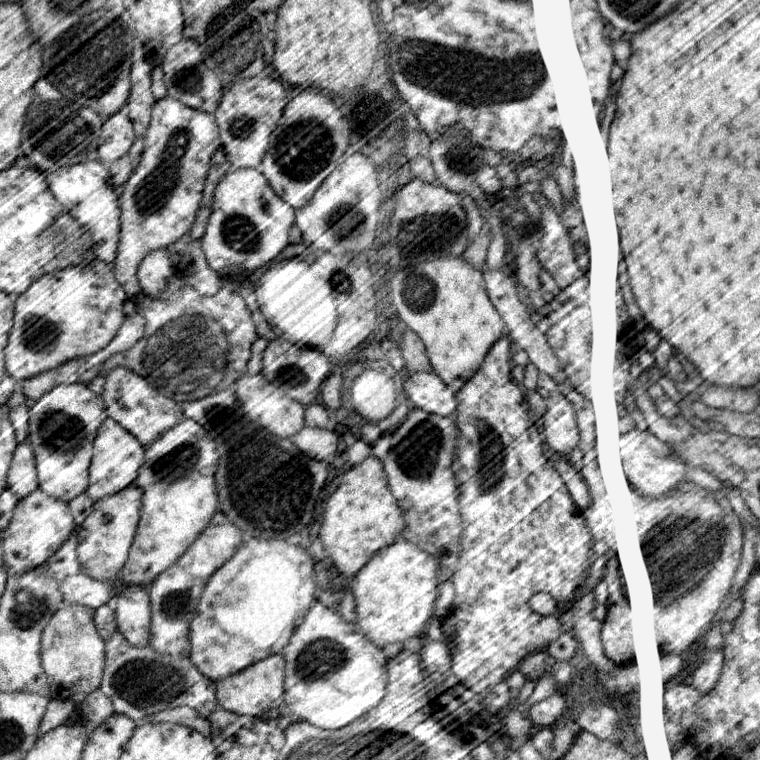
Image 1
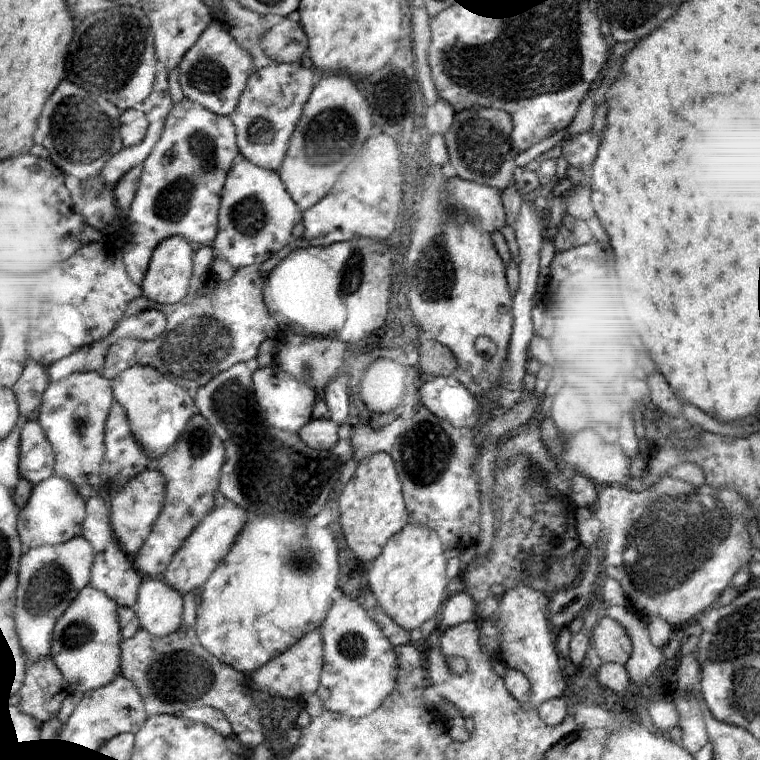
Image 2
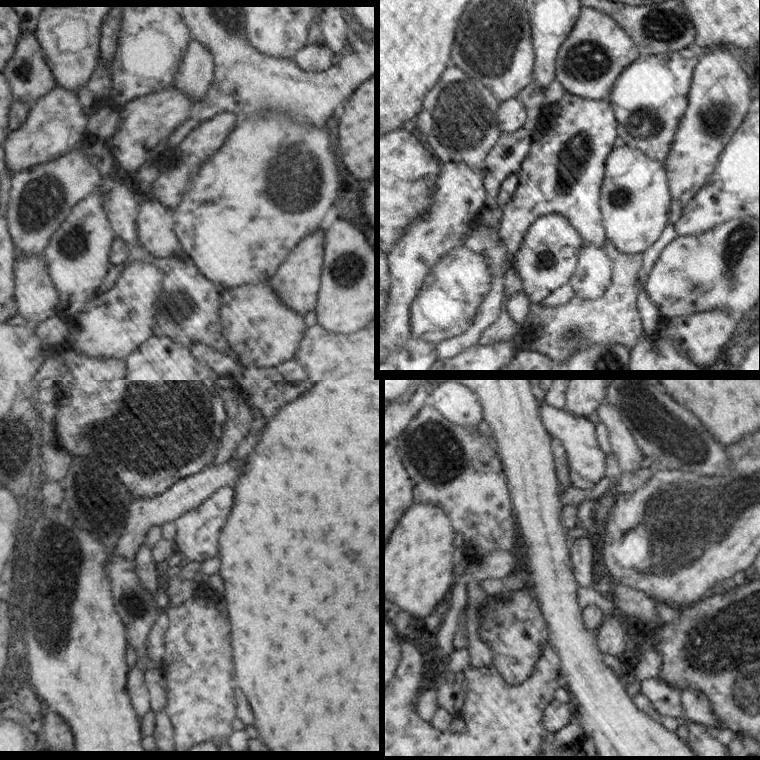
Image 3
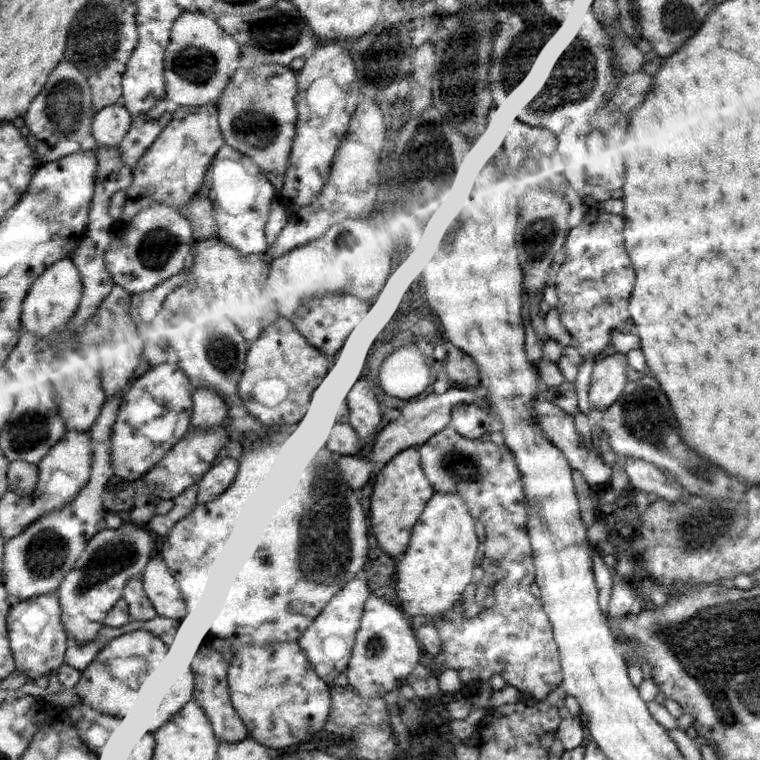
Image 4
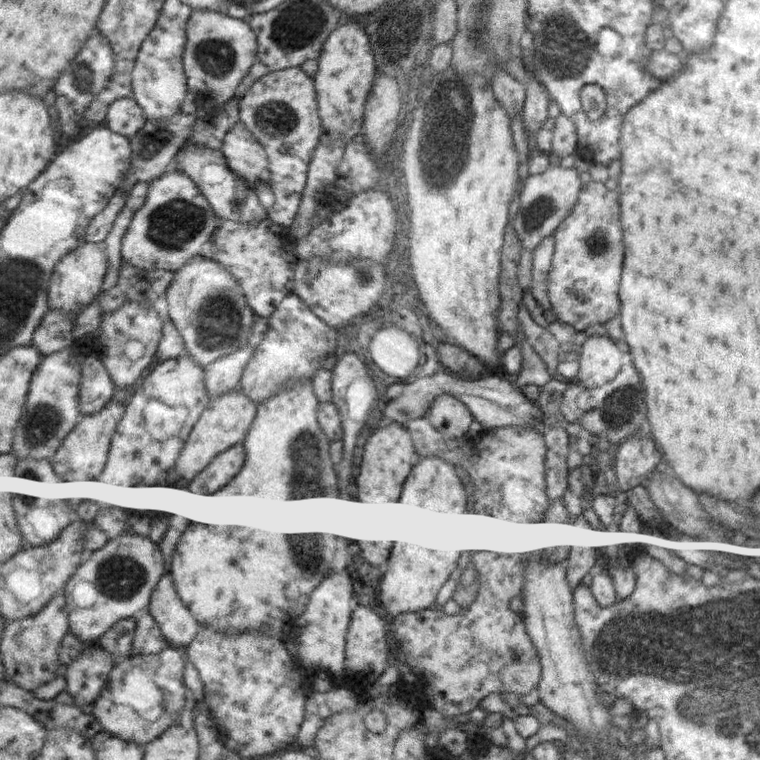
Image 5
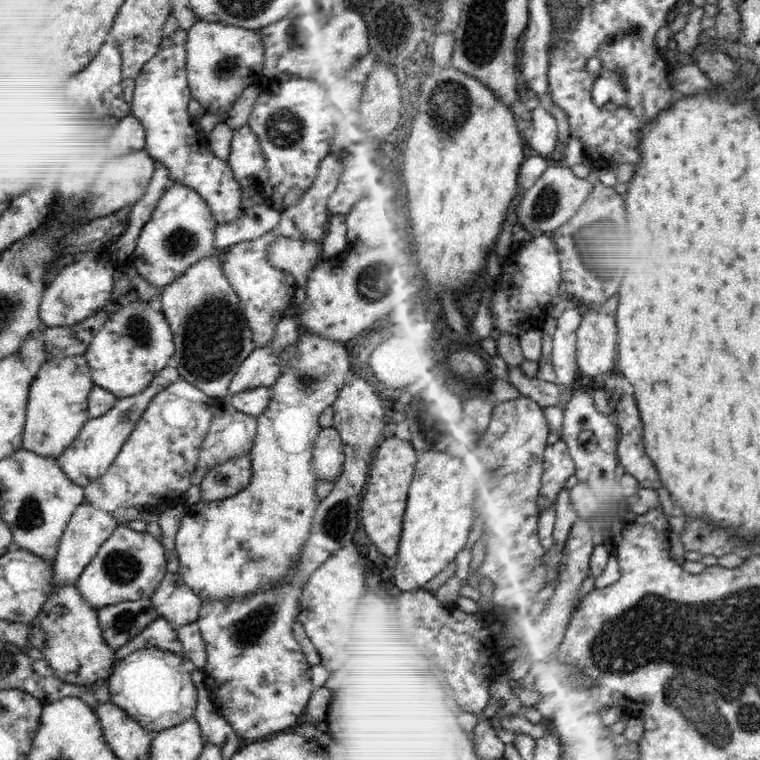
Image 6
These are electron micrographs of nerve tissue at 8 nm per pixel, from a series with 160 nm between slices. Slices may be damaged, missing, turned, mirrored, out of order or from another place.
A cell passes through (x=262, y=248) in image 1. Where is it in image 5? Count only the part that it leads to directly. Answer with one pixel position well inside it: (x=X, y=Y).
(x=247, y=158)

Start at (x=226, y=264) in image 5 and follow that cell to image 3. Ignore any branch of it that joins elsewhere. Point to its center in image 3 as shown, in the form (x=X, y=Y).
(x=559, y=333)

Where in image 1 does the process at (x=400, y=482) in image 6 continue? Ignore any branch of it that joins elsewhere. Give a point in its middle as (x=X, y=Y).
(x=361, y=520)

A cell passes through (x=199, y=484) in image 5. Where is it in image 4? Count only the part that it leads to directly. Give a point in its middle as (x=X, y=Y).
(x=222, y=475)

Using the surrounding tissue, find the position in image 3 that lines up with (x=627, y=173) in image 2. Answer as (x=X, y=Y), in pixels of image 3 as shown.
(x=245, y=543)

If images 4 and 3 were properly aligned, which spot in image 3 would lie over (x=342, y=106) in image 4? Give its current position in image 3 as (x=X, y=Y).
(x=735, y=98)

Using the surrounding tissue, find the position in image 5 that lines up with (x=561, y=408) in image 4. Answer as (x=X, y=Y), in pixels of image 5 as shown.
(x=545, y=402)

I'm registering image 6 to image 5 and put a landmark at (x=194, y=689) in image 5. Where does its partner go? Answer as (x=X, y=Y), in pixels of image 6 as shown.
(x=199, y=679)

